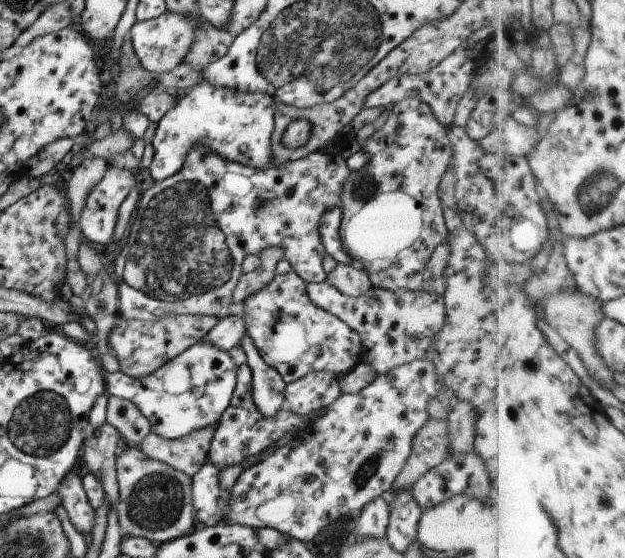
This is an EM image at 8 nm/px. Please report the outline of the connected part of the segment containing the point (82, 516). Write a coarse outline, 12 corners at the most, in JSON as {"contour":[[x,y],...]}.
{"contour":[[75,468],[59,492],[77,532],[93,532],[96,511],[89,504]]}

